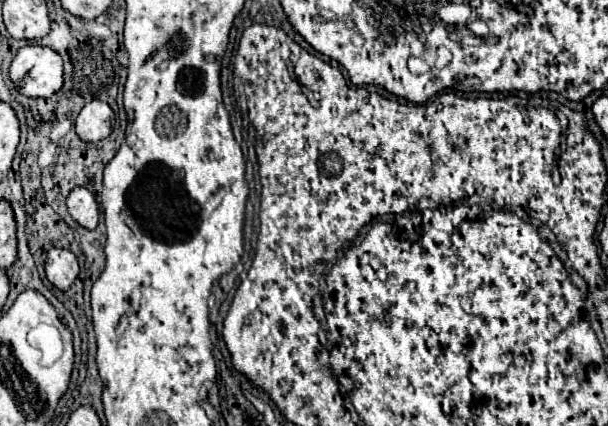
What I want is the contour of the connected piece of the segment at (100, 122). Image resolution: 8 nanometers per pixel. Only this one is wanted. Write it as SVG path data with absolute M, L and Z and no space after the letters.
M102 100L88 102L78 118L76 118L76 132L84 142L98 142L112 132L112 108Z

